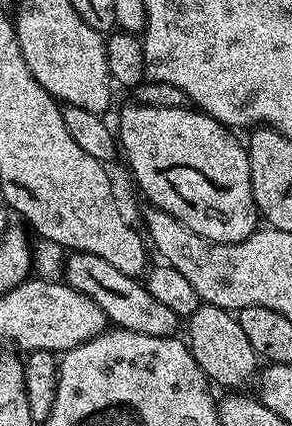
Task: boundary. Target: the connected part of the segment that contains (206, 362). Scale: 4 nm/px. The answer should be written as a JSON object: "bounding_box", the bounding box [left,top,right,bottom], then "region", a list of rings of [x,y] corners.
{"bounding_box":[185,302,261,389],"region":[[[200,302],[199,308],[186,320],[185,331],[186,327],[185,342],[191,348],[199,368],[207,374],[208,380],[216,388],[243,389],[250,379],[252,382],[256,378],[261,360],[255,354],[253,345],[249,345],[245,329],[241,329],[238,318],[232,312],[218,308],[217,305]]]}

